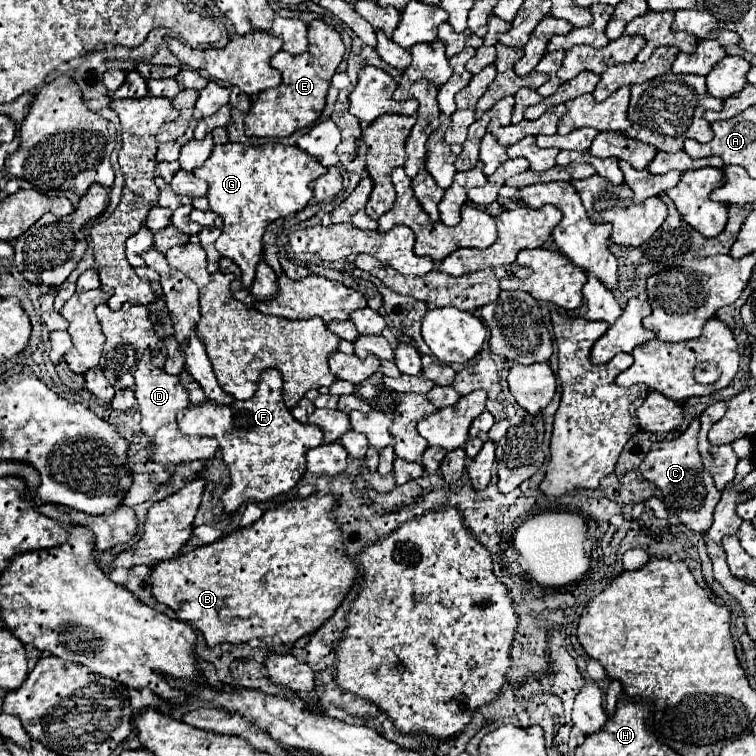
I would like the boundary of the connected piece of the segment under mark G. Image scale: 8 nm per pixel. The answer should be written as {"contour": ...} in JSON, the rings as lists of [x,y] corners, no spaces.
{"contour":[[[225,143],[215,145],[211,157],[193,173],[209,183],[207,199],[211,211],[223,217],[223,233],[215,241],[217,251],[239,265],[243,285],[251,287],[255,267],[263,257],[261,239],[267,225],[273,219],[301,211],[313,197],[311,183],[325,173],[325,167],[313,155],[291,145],[267,143],[247,147],[243,143]]]}

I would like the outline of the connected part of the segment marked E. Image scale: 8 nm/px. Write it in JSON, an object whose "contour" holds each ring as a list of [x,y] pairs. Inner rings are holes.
{"contour":[[[321,19],[307,25],[307,39],[307,51],[301,55],[285,55],[283,51],[273,55],[271,67],[281,71],[283,81],[277,89],[267,89],[253,101],[253,107],[245,117],[245,131],[249,137],[289,137],[297,129],[309,127],[319,119],[331,77],[343,61],[345,45],[341,35]]]}

